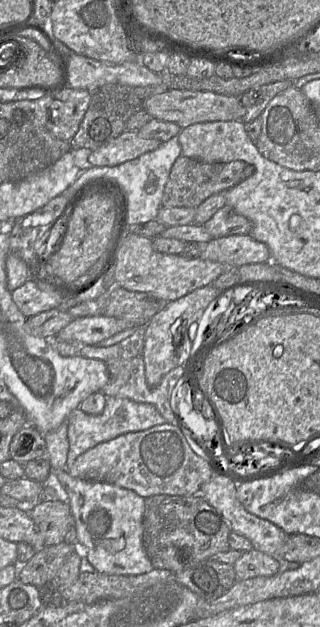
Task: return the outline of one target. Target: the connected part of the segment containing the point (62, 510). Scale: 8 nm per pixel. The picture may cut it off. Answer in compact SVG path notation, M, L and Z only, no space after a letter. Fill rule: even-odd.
M40 501L28 513L42 534L46 547L67 541L69 532L74 528L68 502Z

